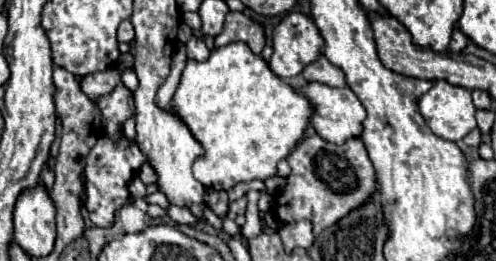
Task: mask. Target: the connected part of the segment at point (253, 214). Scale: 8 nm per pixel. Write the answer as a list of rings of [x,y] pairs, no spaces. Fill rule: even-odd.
[[[251,190],[247,193],[246,222],[241,227],[241,236],[250,239],[257,237],[261,233],[261,222],[259,218],[258,200],[260,192]]]

